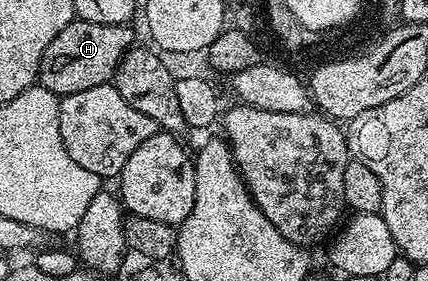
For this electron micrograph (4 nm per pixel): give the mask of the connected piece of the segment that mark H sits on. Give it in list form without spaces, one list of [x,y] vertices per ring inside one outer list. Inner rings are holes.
[[[78,19],[70,21],[65,31],[61,31],[61,35],[57,35],[53,43],[45,47],[45,55],[41,55],[39,64],[38,84],[53,91],[58,98],[108,84],[114,78],[123,57],[136,44],[131,28],[130,24],[106,25]]]

